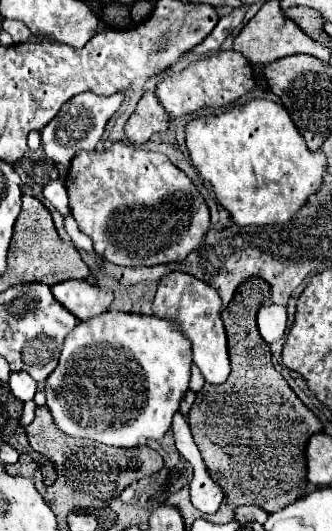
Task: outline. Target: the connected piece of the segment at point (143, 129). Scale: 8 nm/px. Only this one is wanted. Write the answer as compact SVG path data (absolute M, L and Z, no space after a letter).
M146 91L142 95L142 99L138 101L134 113L130 115L130 119L126 121L126 137L136 143L142 145L146 143L154 133L162 133L168 129L170 117L166 115L164 107L160 105L158 97L154 91Z

